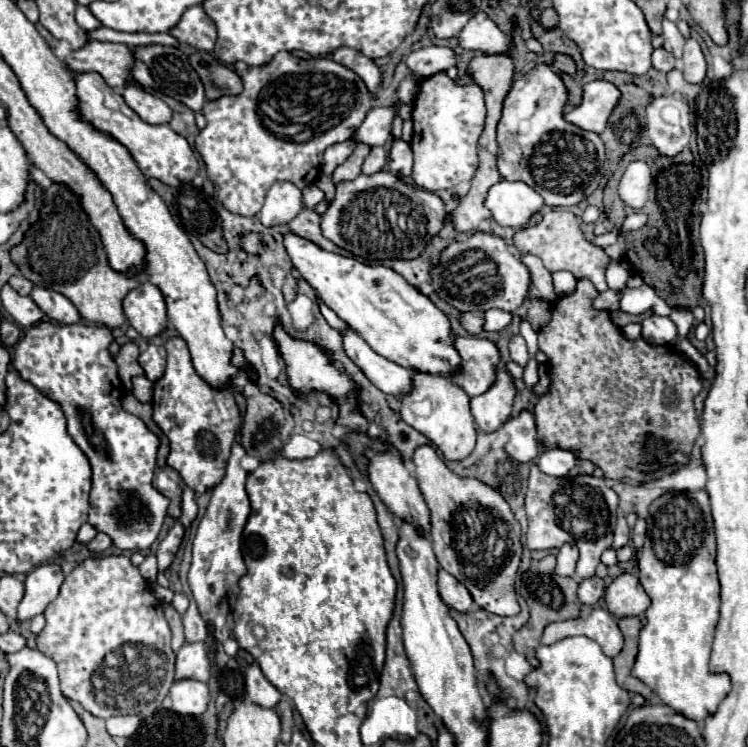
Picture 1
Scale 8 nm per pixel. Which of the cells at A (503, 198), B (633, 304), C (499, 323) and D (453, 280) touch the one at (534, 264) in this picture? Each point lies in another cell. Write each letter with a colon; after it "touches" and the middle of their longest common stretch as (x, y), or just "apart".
A: apart
B: apart
C: apart
D: touches (526, 268)

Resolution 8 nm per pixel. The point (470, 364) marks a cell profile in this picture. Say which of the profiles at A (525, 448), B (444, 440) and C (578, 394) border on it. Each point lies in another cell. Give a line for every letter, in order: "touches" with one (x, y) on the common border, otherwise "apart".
A: apart
B: touches (460, 387)
C: apart

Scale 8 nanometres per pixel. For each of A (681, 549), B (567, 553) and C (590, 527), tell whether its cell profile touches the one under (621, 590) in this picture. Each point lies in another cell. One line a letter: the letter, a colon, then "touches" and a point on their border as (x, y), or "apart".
A: touches (644, 592)
B: apart
C: apart

